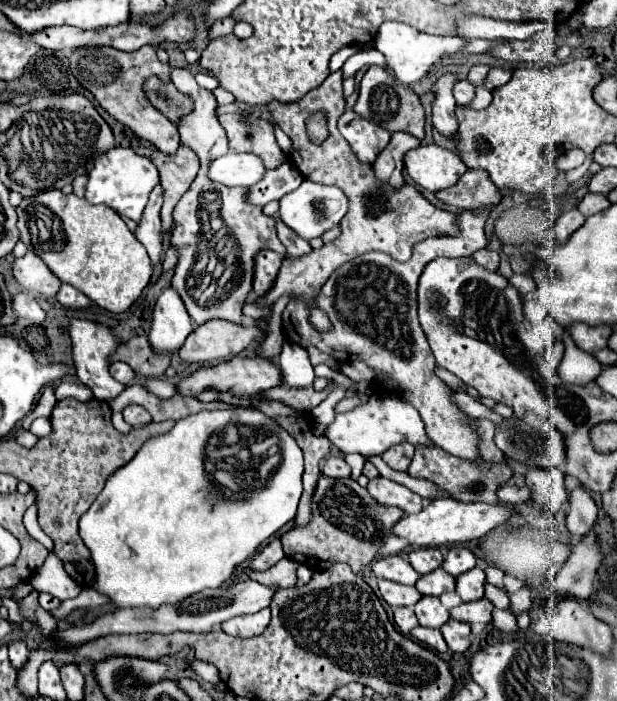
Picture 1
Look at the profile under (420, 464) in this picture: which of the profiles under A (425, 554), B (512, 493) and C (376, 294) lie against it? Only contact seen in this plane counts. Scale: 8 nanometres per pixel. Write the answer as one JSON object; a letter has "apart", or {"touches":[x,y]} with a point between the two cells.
{"A":"apart","B":{"touches":[497,489]},"C":{"touches":[455,455]}}

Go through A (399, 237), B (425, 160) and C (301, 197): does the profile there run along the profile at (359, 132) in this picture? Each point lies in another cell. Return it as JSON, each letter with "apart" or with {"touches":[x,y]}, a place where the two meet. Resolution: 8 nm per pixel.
{"A":{"touches":[348,142]},"B":"apart","C":"apart"}

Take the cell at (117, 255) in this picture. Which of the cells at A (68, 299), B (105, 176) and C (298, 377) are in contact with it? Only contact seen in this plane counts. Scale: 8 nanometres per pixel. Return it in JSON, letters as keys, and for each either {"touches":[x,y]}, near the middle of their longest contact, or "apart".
{"A":{"touches":[78,289]},"B":{"touches":[104,205]},"C":"apart"}

